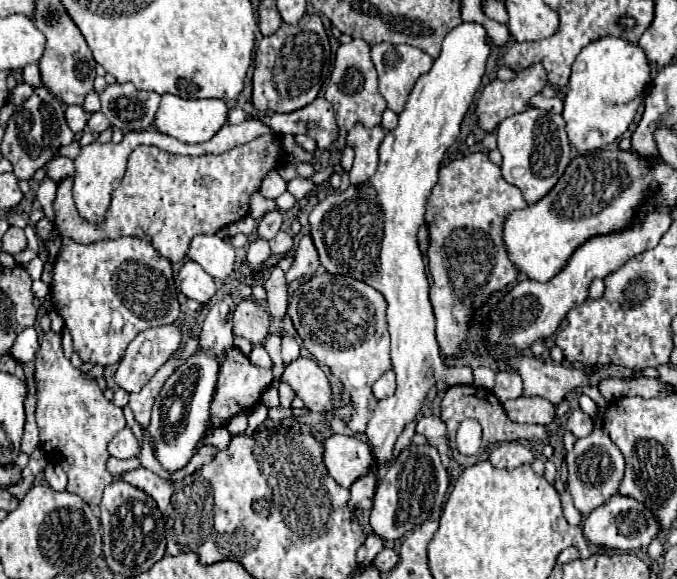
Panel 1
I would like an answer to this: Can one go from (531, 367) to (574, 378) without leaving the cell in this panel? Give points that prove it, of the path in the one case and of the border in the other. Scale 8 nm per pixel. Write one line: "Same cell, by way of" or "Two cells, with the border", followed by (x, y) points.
Same cell, by way of (554, 373)

